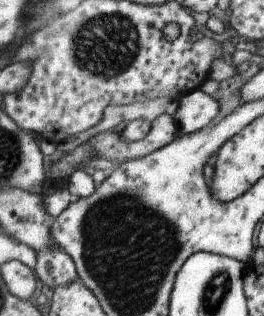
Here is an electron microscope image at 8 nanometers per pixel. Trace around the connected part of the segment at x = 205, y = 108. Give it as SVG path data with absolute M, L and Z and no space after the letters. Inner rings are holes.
M199 88L191 90L188 94L181 96L177 102L177 107L173 112L172 118L177 126L177 136L195 133L210 124L210 119L216 116L218 112L218 103L207 94L204 94Z

